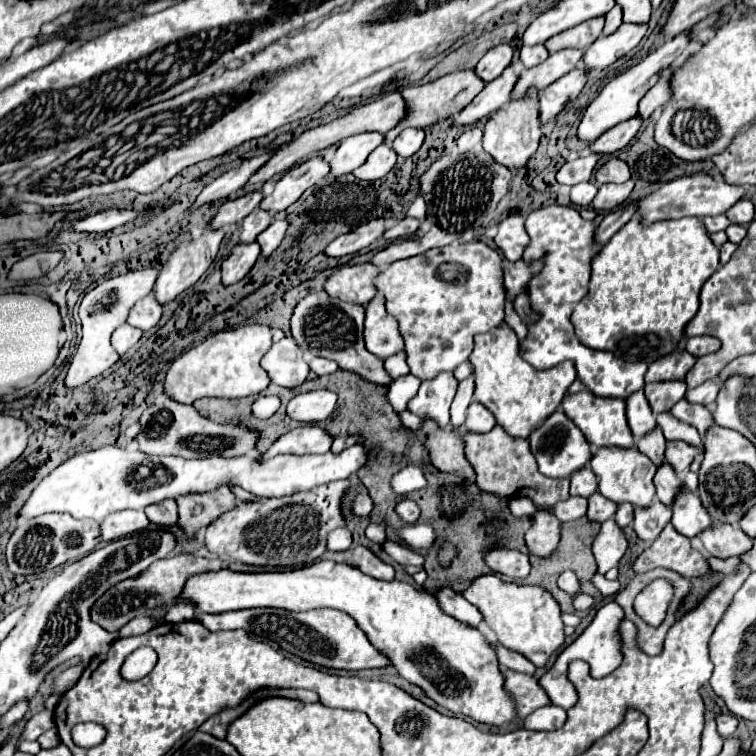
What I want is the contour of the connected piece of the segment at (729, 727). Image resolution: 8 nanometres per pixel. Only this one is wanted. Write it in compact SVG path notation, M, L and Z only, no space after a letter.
M719 715L715 721L717 721L717 731L721 737L731 737L733 731L737 729L737 719L733 715Z

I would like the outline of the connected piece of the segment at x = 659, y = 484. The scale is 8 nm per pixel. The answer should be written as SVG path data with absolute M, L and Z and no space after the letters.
M669 463L659 465L659 469L655 471L655 477L653 477L653 483L657 487L659 501L665 503L665 505L671 505L677 489L681 487L681 481L675 477L675 471L671 469Z

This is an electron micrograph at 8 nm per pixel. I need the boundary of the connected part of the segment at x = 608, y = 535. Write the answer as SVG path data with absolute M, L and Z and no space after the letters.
M613 519L601 524L599 533L592 543L592 553L596 560L597 572L604 575L619 563L627 549L627 539Z

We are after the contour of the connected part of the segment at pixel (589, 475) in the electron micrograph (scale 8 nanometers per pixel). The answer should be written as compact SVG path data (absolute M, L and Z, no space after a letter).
M583 467L571 477L571 495L591 497L597 491L597 477L593 475L591 467Z

